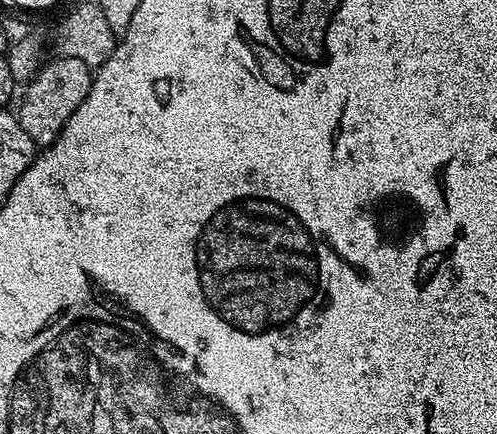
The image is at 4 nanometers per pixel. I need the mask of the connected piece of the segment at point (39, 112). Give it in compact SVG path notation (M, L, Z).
M65 53L61 59L48 63L33 74L24 91L24 100L20 103L18 118L27 136L33 139L37 148L49 147L60 136L61 129L70 121L70 117L86 101L92 88L93 68L79 55Z

